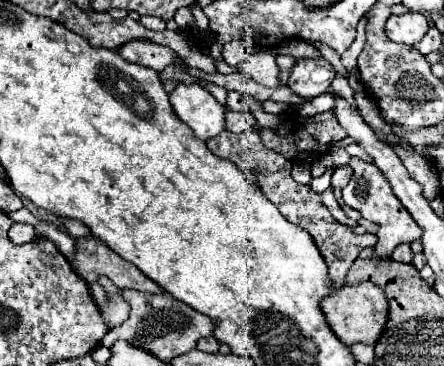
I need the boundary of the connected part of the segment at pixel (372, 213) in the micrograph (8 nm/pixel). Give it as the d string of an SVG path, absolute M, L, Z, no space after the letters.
M352 158L350 166L354 168L354 174L352 174L350 182L342 190L344 202L350 208L358 210L362 214L362 218L378 224L378 232L376 232L378 241L374 246L376 254L380 254L382 258L390 257L396 246L420 240L422 228L414 222L414 218L408 214L408 210L404 210L404 206L400 206L400 200L392 194L390 182L384 178L384 174L374 164L362 162L358 158Z

